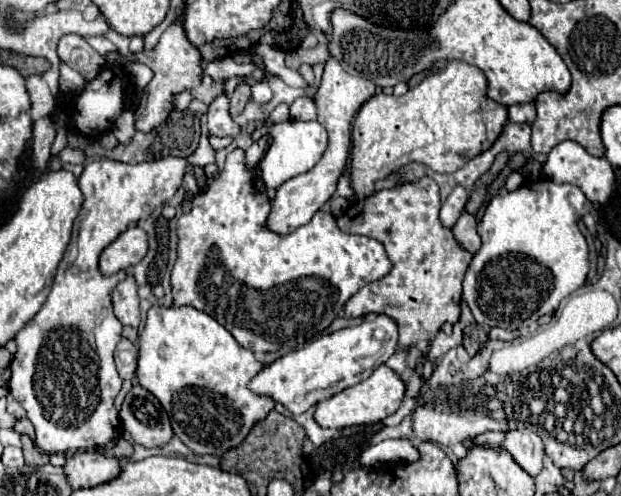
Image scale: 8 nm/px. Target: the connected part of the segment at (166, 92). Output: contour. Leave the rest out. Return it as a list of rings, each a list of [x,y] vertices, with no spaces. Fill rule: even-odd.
[[[179,23],[167,27],[167,31],[161,35],[159,43],[155,49],[151,51],[141,51],[137,53],[133,59],[127,59],[123,57],[123,65],[131,63],[131,61],[137,61],[137,63],[143,63],[147,67],[153,69],[155,77],[153,81],[143,89],[143,95],[139,99],[139,105],[135,109],[135,127],[139,131],[145,131],[149,133],[151,129],[155,129],[159,123],[163,123],[169,115],[169,111],[173,109],[171,105],[171,97],[173,93],[179,93],[179,91],[187,91],[195,85],[199,85],[199,77],[201,77],[201,67],[199,67],[199,61],[201,61],[201,55],[197,51],[197,47],[193,47],[185,33],[183,33],[183,27]]]

